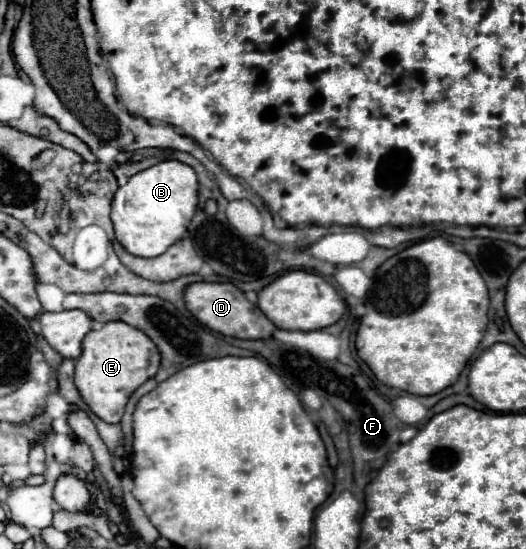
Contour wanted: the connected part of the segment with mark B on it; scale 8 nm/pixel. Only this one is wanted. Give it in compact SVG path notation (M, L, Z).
M162 161L144 169L120 187L112 201L112 221L116 239L136 257L158 257L186 235L188 223L198 205L198 179L190 165Z

